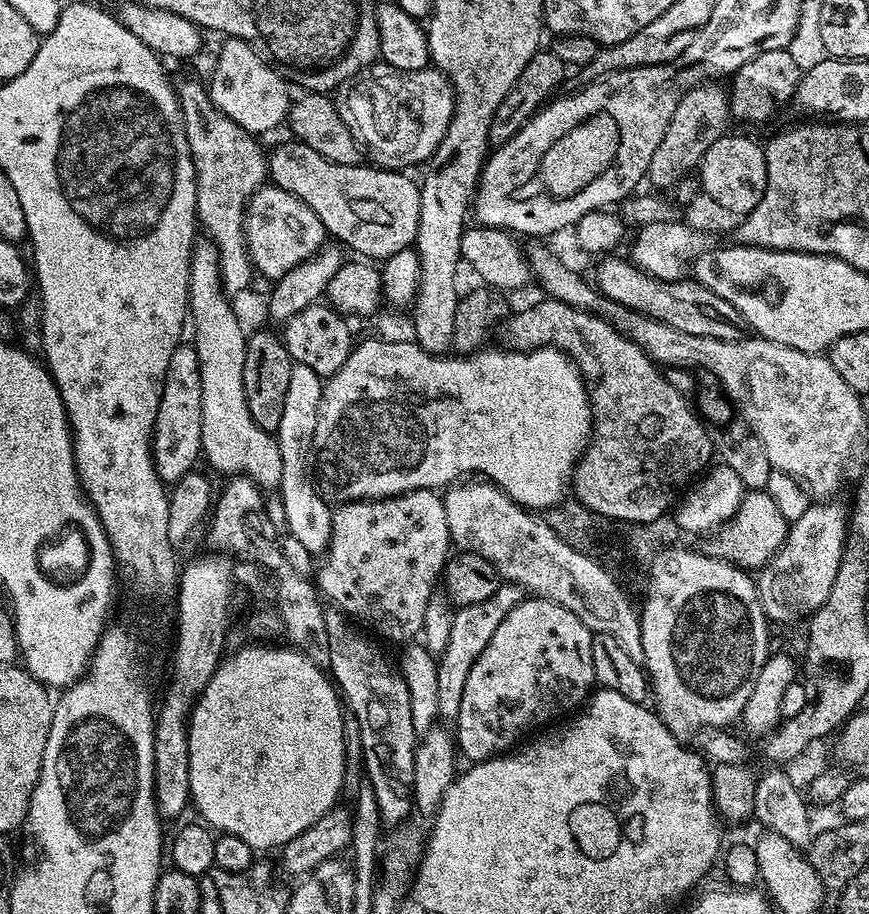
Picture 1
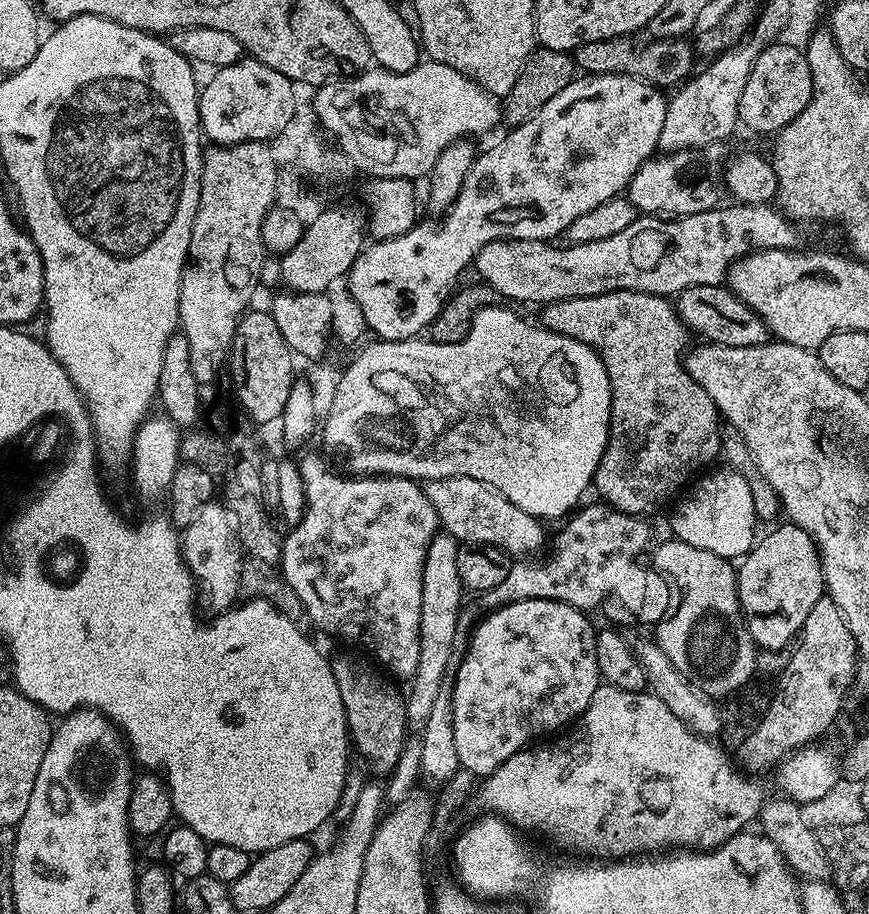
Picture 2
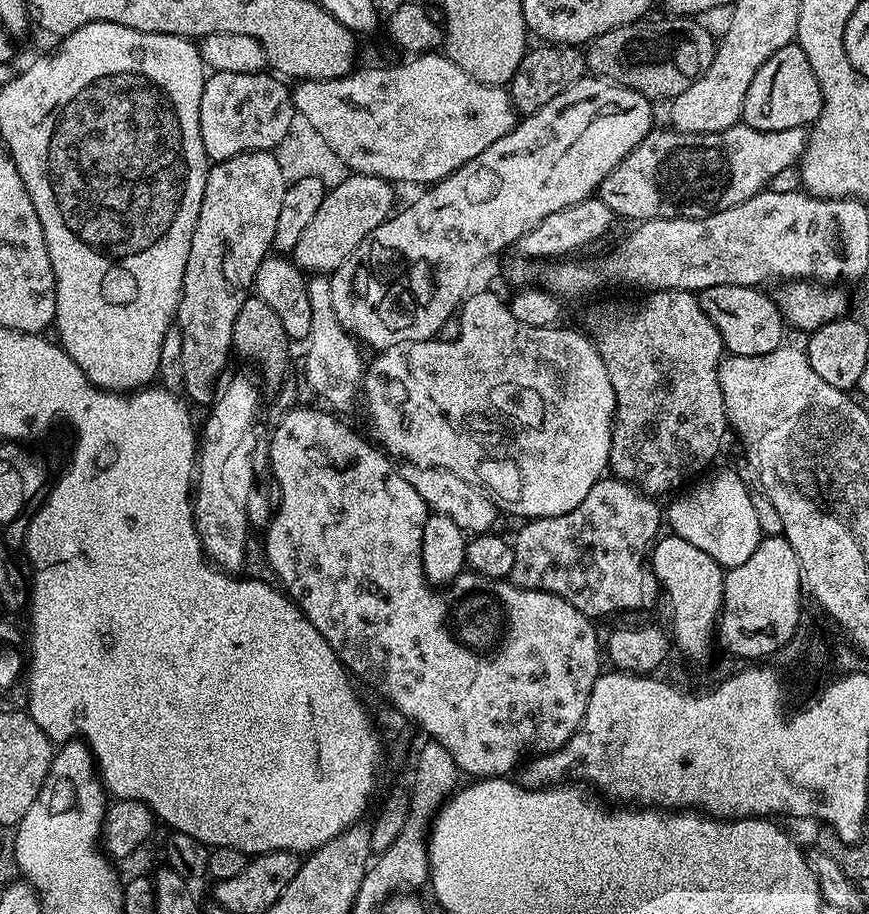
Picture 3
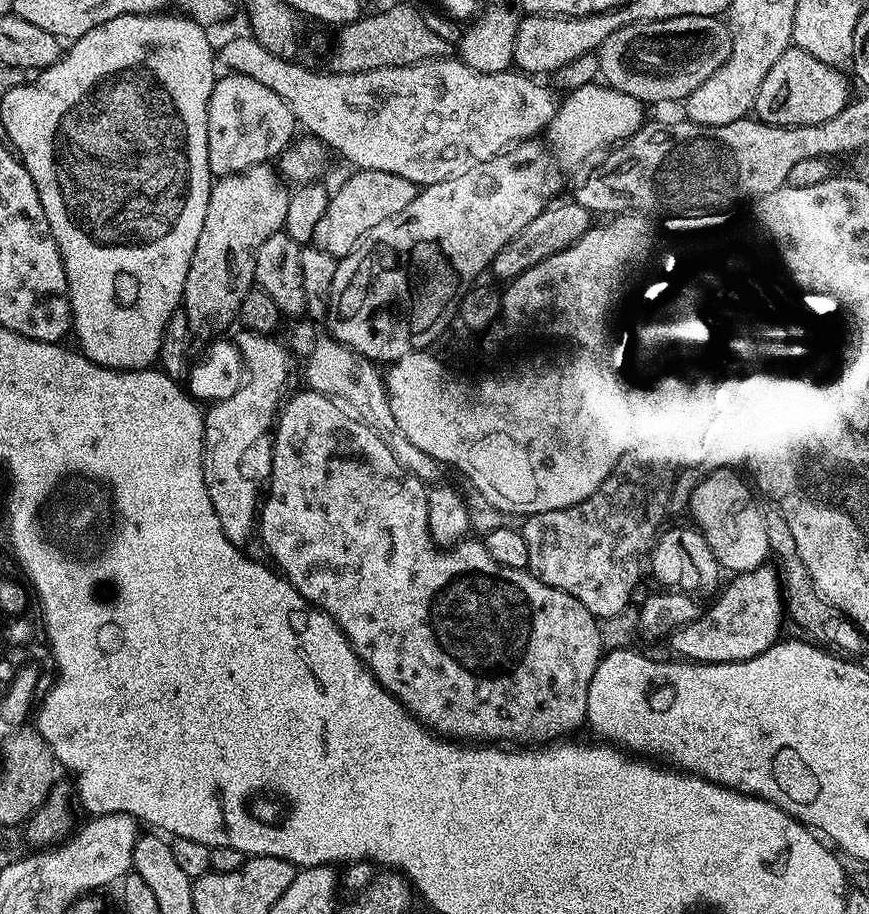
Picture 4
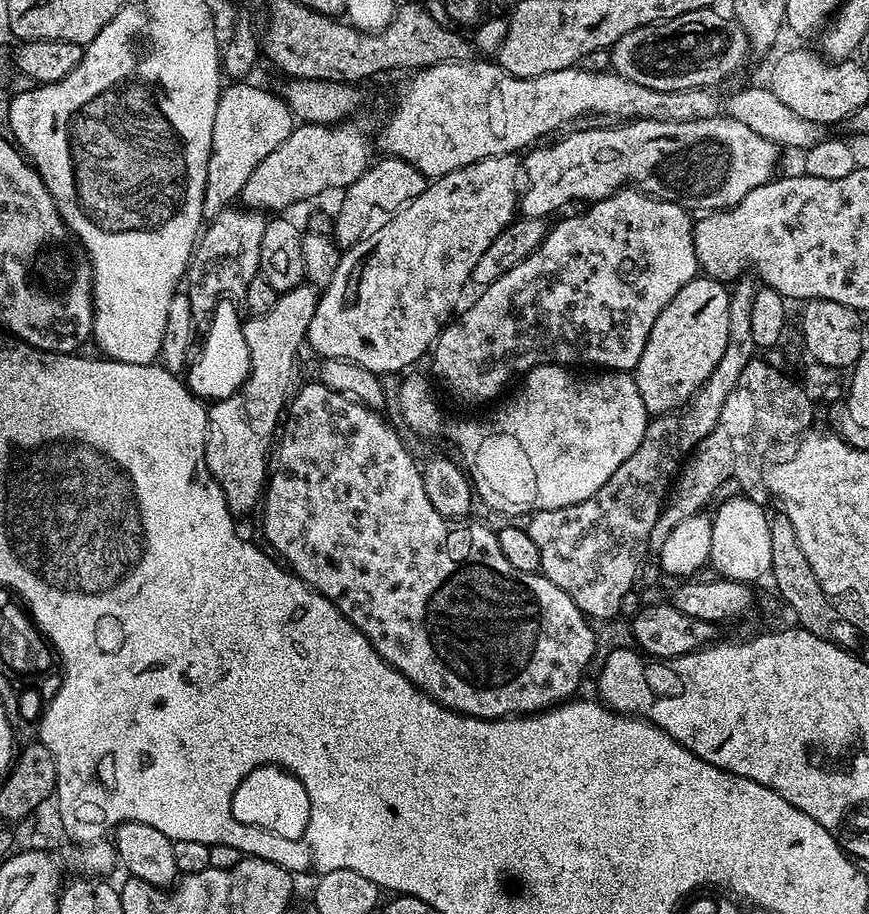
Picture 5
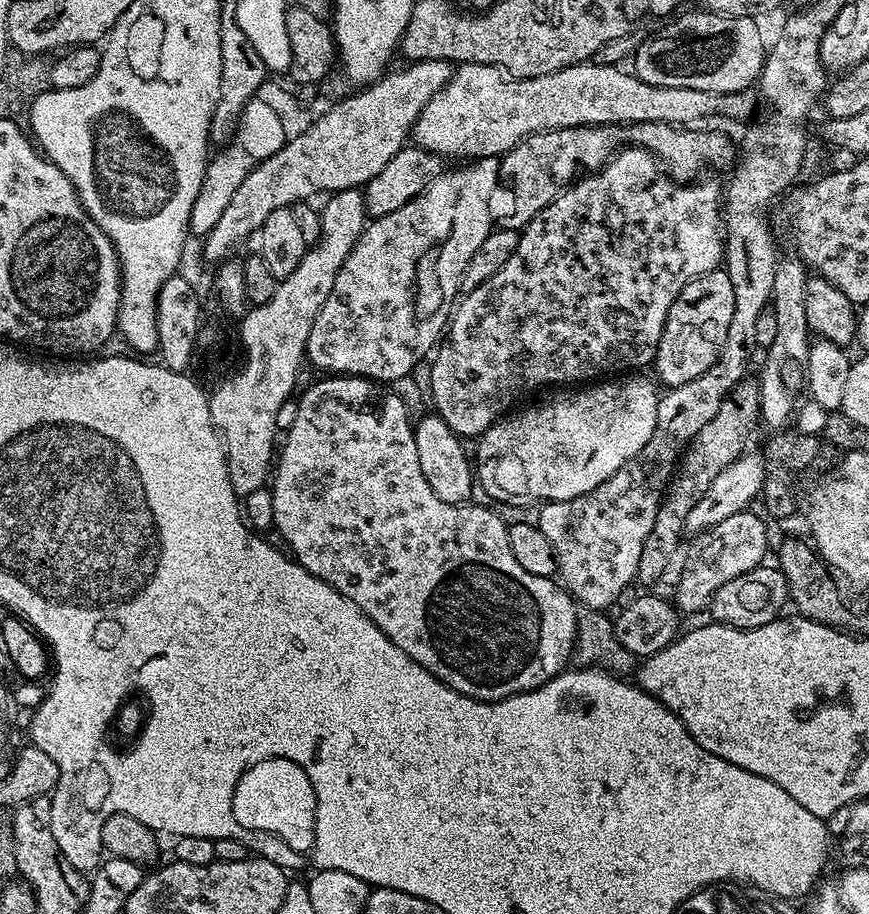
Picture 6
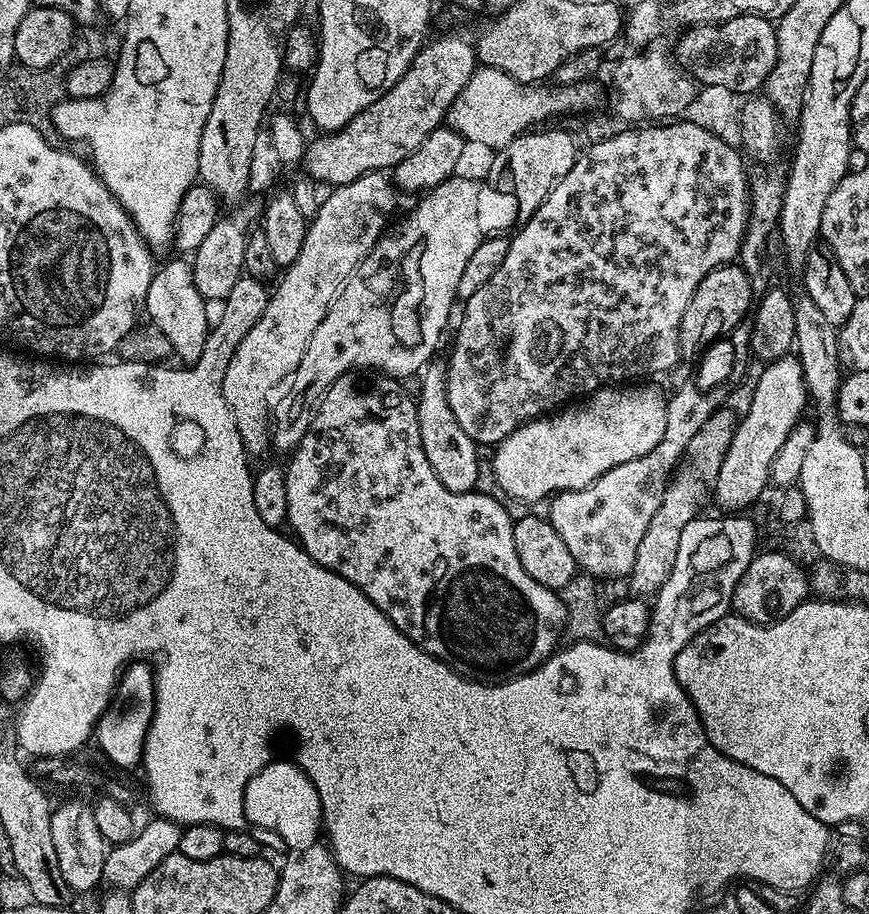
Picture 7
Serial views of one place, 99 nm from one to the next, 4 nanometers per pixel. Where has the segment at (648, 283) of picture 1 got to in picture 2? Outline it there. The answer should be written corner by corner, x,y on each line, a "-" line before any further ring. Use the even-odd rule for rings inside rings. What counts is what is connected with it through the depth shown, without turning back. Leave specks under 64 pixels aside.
699,284
676,293
674,297
676,313
680,321
688,328
689,333
700,335
701,341
722,346
758,346
767,344
770,333
766,322
758,318
746,302
742,302
733,294
732,289
720,284

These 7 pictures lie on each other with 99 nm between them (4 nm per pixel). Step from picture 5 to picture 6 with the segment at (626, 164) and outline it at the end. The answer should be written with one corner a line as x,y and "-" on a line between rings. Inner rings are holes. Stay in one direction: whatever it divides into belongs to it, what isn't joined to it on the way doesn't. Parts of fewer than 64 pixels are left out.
626,124
623,126
589,126
586,128
559,128
549,132
539,132
527,136
518,142
510,151
499,157
500,173
494,186
494,194
490,194
490,214
496,228
523,229
539,212
550,206
560,196
560,193
573,183
581,174
597,172
602,165
608,163
621,148
635,146
651,152
661,168
677,182
692,182
703,177
707,168
733,167
738,152
726,137
720,132
695,132
692,126
673,126
671,124

